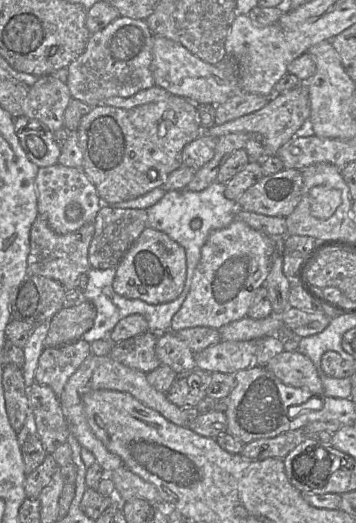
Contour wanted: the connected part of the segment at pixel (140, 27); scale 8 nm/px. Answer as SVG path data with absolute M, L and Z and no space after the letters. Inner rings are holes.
M119 16L104 29L90 35L85 51L67 67L67 86L74 99L83 101L90 106L98 106L99 102L110 97L131 97L137 92L155 85L151 72L153 60L152 46L154 35L146 20Z

